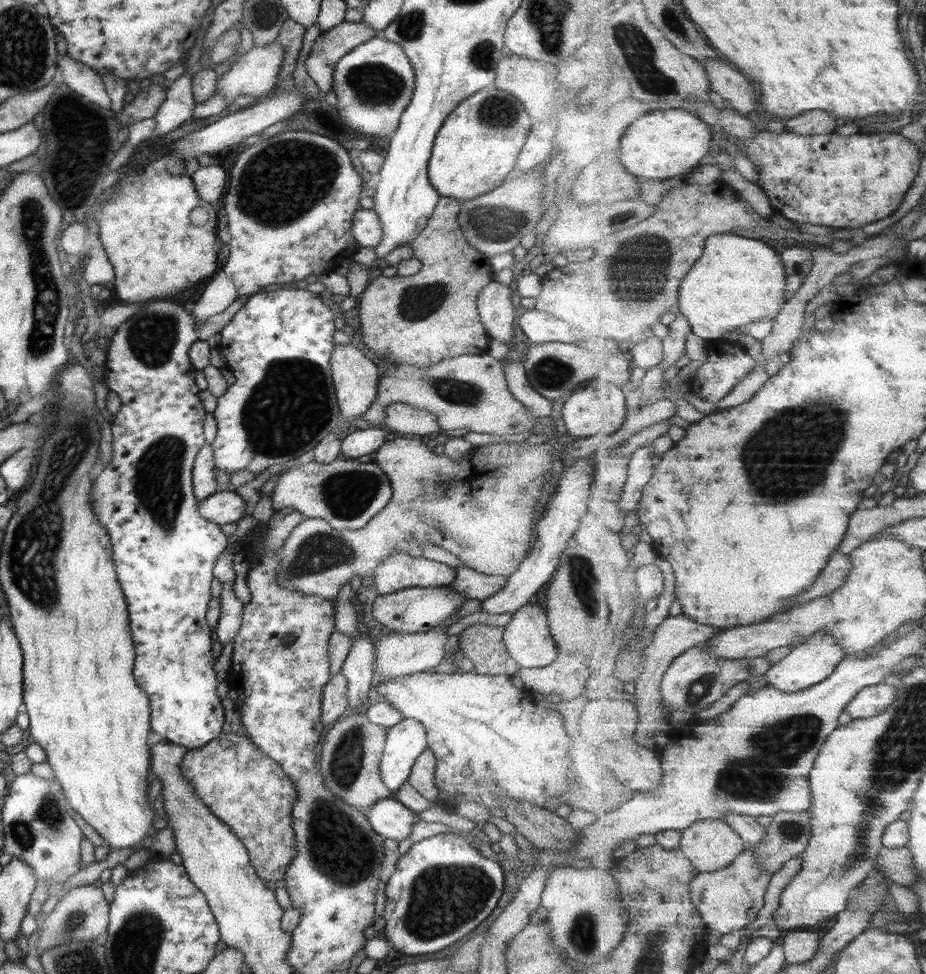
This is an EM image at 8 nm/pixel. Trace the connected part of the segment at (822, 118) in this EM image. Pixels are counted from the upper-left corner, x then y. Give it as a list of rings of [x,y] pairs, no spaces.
[[[810,110],[796,117],[786,119],[785,130],[800,135],[819,135],[821,133],[833,133],[835,127],[840,124],[839,120],[829,116],[829,112],[823,110]]]

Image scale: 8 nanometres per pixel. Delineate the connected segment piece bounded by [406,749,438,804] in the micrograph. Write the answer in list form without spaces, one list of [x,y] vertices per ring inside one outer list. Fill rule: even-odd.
[[[429,749],[423,750],[415,759],[409,771],[407,782],[430,803],[434,803],[437,798],[438,788],[434,785],[435,757]]]

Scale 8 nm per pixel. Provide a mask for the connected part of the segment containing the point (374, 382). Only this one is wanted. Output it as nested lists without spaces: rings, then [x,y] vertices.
[[[351,343],[334,344],[329,357],[332,386],[341,419],[360,418],[375,400],[378,388],[377,366]]]

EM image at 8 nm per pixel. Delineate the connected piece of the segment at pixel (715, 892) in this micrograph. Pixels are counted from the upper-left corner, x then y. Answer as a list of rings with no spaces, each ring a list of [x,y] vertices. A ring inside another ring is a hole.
[[[747,847],[729,868],[700,873],[691,882],[692,900],[708,929],[718,931],[721,935],[731,934],[747,928],[751,922],[757,920],[759,910],[765,906],[765,894],[771,882],[771,874],[765,874],[759,862],[760,858],[753,848]]]

